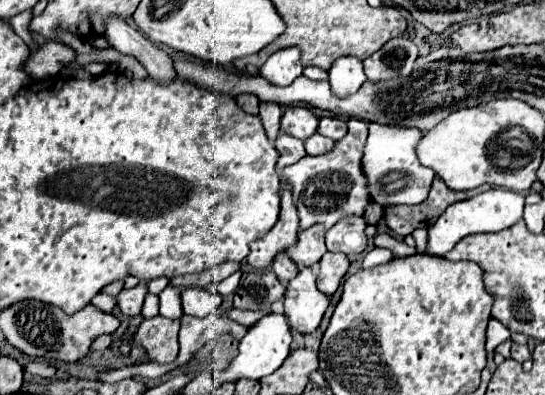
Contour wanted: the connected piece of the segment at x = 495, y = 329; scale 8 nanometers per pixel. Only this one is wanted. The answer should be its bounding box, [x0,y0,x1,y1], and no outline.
[486,319,510,372]

